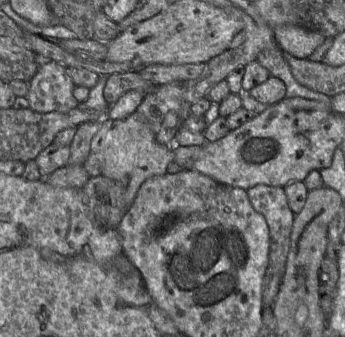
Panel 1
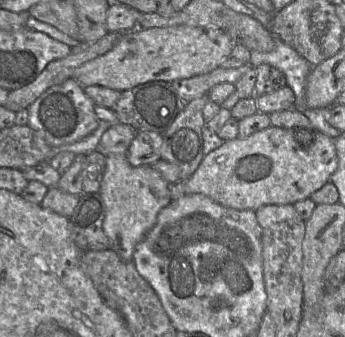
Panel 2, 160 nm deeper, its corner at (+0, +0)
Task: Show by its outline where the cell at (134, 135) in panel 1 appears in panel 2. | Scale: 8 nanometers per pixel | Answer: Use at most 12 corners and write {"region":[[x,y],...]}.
{"region":[[110,154],[99,193],[110,249],[136,245],[172,201],[151,165]]}

